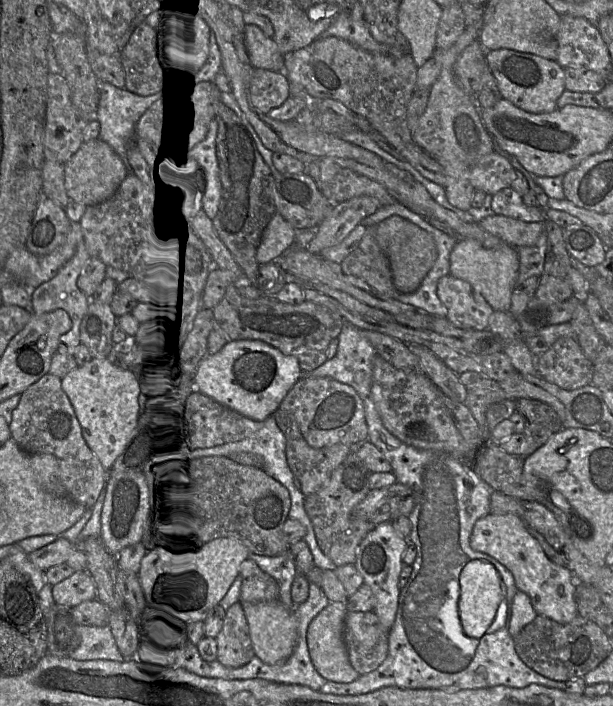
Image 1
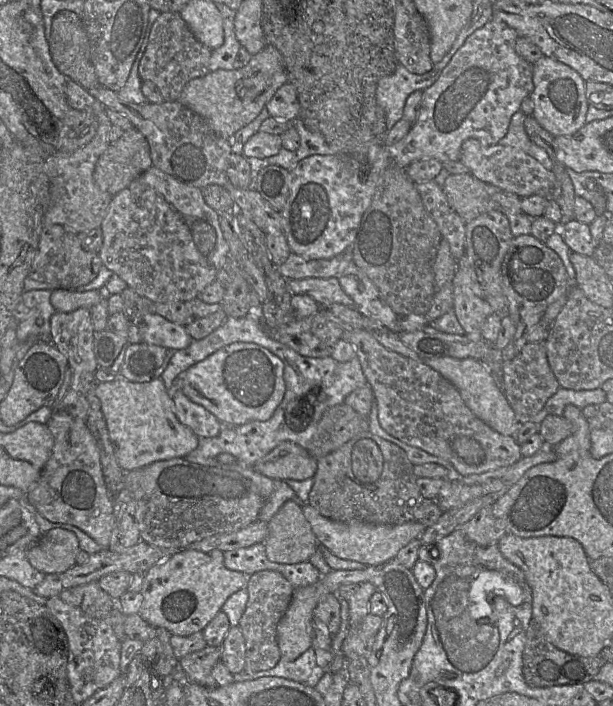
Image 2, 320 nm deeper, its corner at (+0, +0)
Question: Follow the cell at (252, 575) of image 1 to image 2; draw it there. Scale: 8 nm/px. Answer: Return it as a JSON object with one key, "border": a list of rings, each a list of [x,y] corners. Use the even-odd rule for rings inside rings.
{"border":[[[263,570],[248,576],[247,591],[249,598],[239,628],[245,641],[244,672],[255,673],[270,670],[281,658],[277,643],[277,626],[287,611],[295,588],[279,572]]]}

